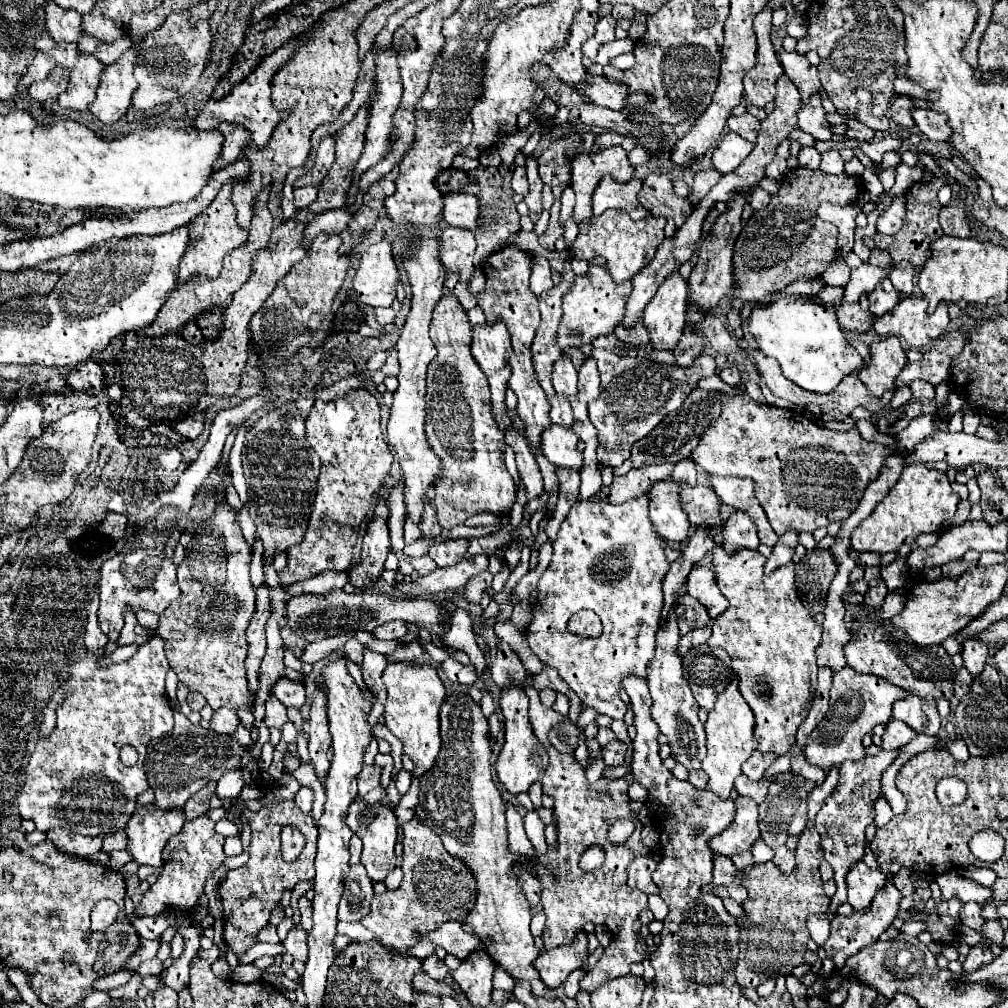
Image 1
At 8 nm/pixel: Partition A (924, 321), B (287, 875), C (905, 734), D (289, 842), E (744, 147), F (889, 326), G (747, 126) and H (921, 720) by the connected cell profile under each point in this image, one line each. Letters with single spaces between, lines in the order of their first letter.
A F
B
C
D
E
G
H

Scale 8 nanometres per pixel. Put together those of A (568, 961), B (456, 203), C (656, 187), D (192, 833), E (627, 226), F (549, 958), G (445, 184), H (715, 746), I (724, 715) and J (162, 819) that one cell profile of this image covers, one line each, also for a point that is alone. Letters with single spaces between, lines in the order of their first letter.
A F
B
C
D
E
G
H I
J

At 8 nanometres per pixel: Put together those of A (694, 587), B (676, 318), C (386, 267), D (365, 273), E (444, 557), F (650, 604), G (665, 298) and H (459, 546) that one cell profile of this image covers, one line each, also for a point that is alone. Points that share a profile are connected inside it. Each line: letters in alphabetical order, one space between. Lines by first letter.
A
B G
C D
E H
F

